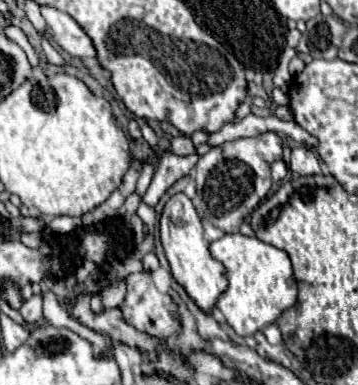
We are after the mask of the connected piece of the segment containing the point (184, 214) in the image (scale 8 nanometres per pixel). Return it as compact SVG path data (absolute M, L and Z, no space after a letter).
M175 194L163 208L161 214L161 244L171 264L173 278L185 288L189 298L207 314L215 308L219 296L227 290L227 276L221 262L209 254L209 242L203 236L203 224L185 194Z

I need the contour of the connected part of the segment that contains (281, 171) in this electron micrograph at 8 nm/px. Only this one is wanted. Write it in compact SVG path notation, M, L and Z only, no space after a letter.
M283 159L274 162L271 166L271 175L274 182L281 182L288 176L289 168Z

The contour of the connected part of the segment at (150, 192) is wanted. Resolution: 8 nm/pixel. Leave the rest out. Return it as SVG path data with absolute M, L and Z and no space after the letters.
M165 152L157 164L157 170L153 174L151 186L147 188L143 202L145 204L157 204L161 200L161 196L183 176L187 176L191 172L191 168L197 164L199 156L197 154L189 154L189 156L177 156L173 152Z

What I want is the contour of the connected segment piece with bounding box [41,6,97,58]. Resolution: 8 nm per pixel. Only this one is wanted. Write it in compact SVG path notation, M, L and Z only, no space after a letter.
M41 6L41 14L53 34L53 40L71 56L79 58L95 58L97 50L91 42L91 38L83 32L83 28L65 12L51 8L51 6Z

